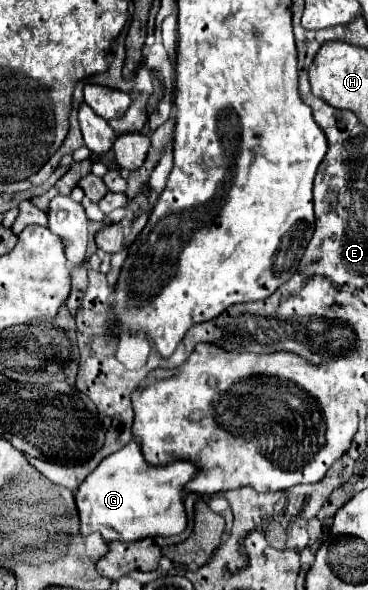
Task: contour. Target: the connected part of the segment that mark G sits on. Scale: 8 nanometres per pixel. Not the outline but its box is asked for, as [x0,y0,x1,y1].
[75,441,197,541]

